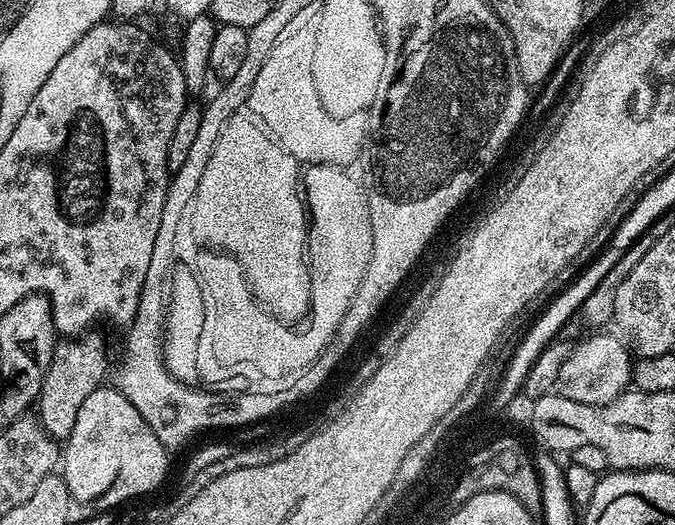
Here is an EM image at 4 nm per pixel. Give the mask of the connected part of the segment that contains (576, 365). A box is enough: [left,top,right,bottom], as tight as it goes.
[556,334,633,404]

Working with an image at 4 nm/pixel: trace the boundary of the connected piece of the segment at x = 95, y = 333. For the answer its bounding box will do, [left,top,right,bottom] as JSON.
[38,330,109,442]

